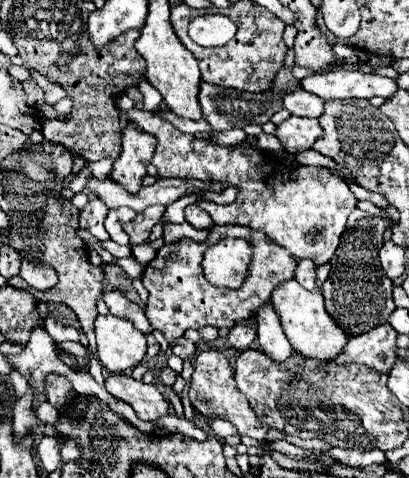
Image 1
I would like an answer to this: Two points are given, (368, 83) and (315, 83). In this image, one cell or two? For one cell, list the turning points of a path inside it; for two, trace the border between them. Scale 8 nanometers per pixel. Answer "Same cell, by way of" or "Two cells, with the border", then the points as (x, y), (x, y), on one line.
Same cell, by way of (338, 86)

